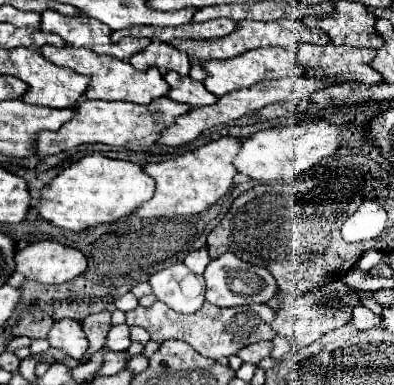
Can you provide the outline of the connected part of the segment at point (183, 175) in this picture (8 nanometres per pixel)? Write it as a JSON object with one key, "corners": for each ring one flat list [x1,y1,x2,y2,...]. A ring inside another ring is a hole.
{"corners":[[225,136,193,152,181,154,177,158,163,160,157,164,145,164,143,172,155,180,155,194,133,214,139,218,161,218,161,216,171,218,171,216,191,216,203,212,205,208,215,204,221,196,225,196,227,190,231,188,233,176,237,174,233,166,233,158,237,156,239,148,241,148,241,140,233,136]]}

